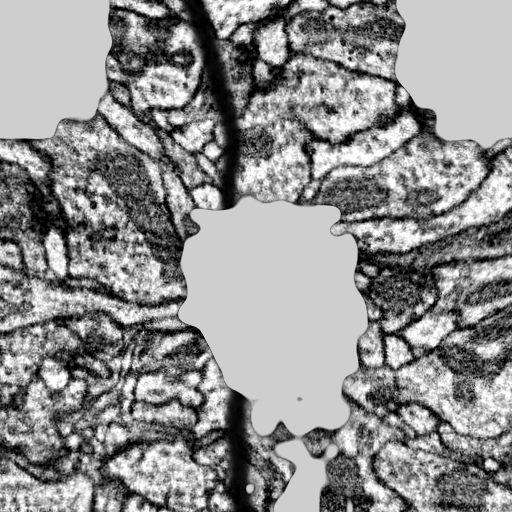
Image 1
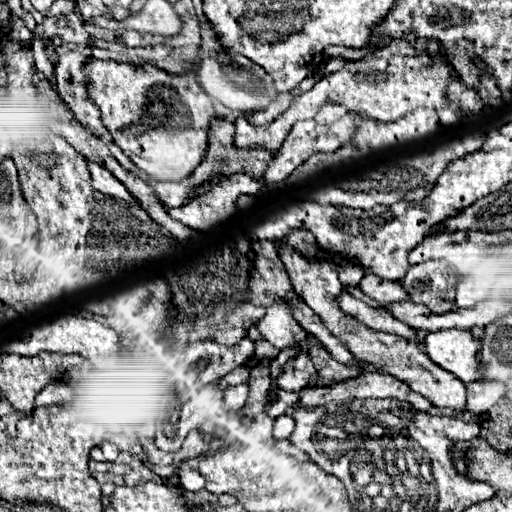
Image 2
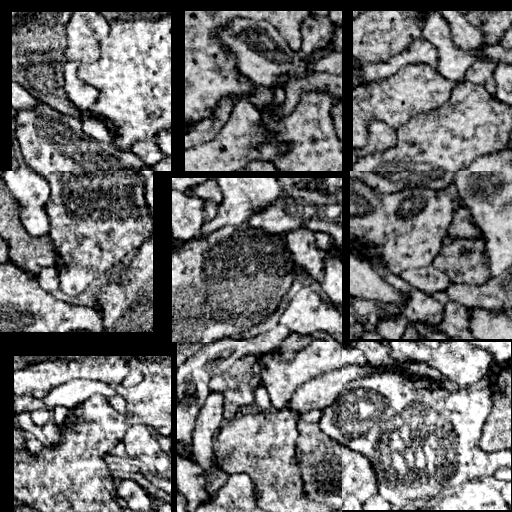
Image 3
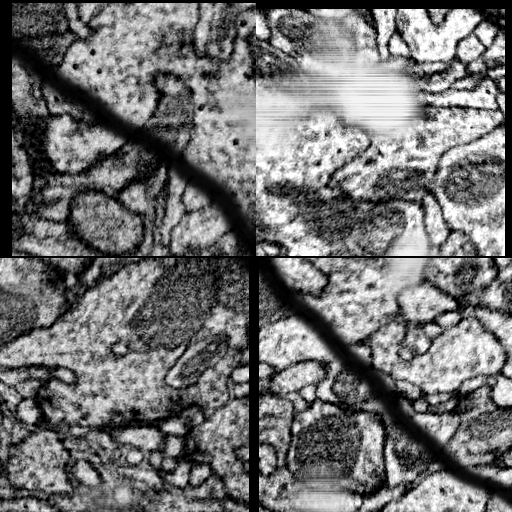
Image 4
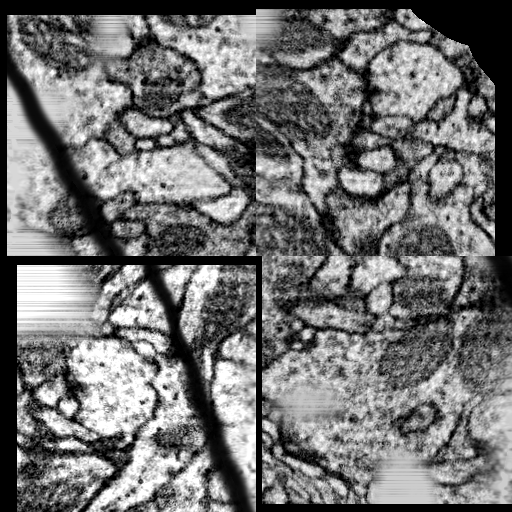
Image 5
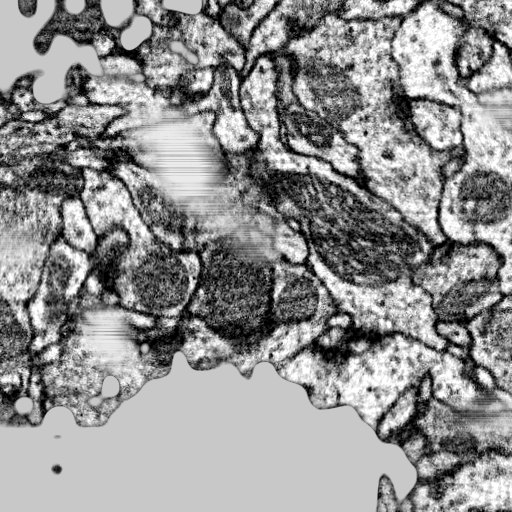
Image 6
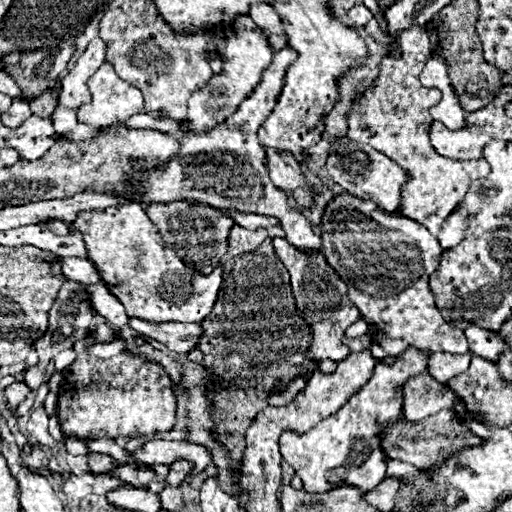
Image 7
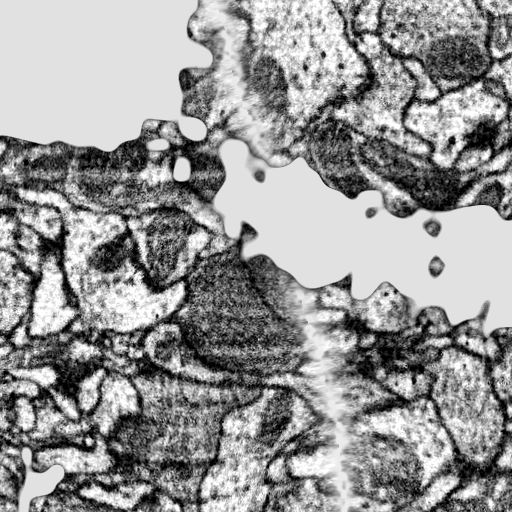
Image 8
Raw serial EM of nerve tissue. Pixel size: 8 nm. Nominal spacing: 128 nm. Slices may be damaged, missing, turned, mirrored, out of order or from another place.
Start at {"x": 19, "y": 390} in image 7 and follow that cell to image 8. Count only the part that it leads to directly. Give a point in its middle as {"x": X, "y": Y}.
{"x": 15, "y": 388}

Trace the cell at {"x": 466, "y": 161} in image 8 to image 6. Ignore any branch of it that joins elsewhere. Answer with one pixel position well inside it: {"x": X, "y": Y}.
{"x": 353, "y": 84}

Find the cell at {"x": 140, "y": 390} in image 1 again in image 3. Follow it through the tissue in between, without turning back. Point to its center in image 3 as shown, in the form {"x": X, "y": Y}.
{"x": 193, "y": 377}

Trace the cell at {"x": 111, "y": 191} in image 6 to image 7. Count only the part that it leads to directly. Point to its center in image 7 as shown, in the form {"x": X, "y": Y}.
{"x": 156, "y": 289}

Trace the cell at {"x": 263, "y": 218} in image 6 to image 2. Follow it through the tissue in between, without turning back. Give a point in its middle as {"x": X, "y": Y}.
{"x": 317, "y": 283}

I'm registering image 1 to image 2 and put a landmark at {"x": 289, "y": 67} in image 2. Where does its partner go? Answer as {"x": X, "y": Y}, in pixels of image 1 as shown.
{"x": 248, "y": 15}

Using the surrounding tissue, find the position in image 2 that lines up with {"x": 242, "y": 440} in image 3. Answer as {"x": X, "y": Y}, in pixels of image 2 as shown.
{"x": 229, "y": 465}

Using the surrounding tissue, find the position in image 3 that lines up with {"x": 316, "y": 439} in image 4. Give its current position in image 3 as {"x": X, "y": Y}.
{"x": 318, "y": 467}

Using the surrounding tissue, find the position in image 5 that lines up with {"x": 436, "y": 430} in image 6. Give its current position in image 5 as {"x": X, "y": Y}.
{"x": 132, "y": 227}

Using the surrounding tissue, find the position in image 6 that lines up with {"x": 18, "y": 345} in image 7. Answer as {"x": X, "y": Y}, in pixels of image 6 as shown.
{"x": 0, "y": 353}

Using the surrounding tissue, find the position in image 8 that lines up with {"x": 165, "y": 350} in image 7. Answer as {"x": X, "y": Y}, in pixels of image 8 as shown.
{"x": 126, "y": 348}

